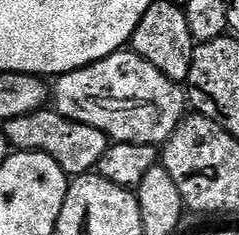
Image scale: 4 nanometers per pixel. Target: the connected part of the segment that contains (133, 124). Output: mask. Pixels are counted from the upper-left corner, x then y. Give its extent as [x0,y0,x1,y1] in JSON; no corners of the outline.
[51,50,187,146]

